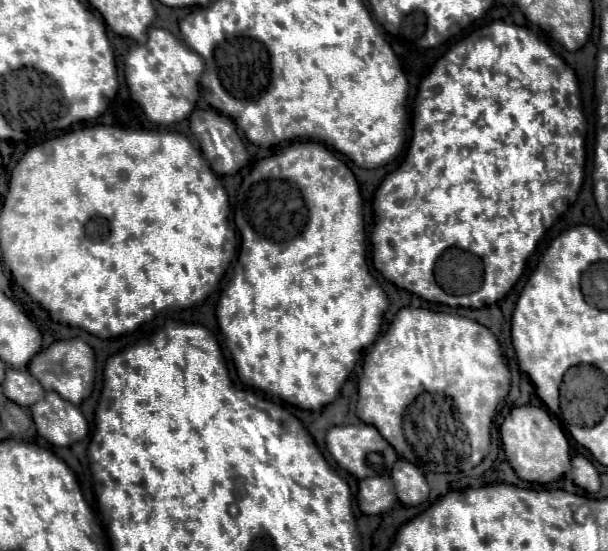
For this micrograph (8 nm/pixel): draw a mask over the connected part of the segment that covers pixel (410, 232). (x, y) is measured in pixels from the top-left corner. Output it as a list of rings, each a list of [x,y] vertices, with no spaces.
[[[494,21],[482,29],[476,29],[466,39],[452,45],[426,75],[418,89],[414,119],[412,119],[412,141],[402,165],[384,177],[375,193],[373,210],[375,224],[371,233],[372,261],[374,267],[390,283],[420,295],[432,303],[444,303],[450,307],[476,307],[482,309],[500,301],[524,271],[528,255],[536,249],[542,235],[552,227],[552,223],[568,211],[576,201],[578,191],[584,183],[584,115],[580,105],[580,89],[574,69],[564,63],[544,41],[540,41],[528,27],[508,25],[504,21]]]

